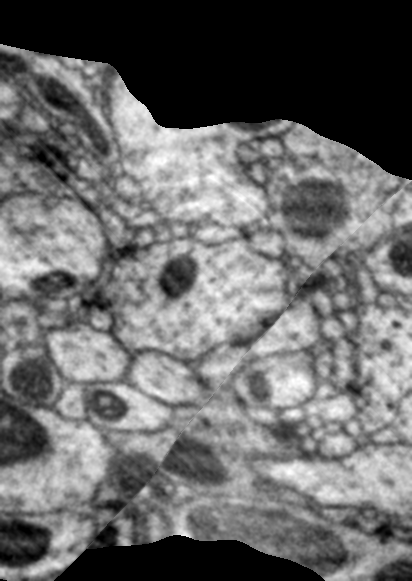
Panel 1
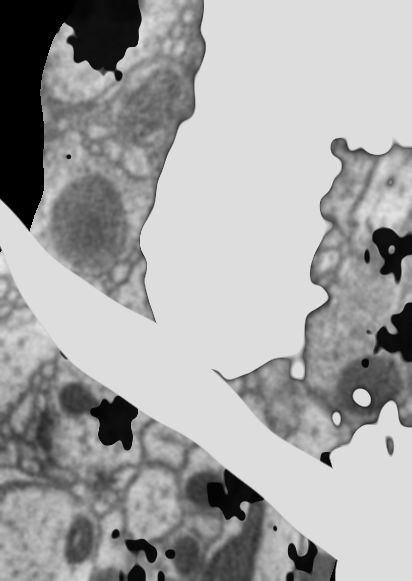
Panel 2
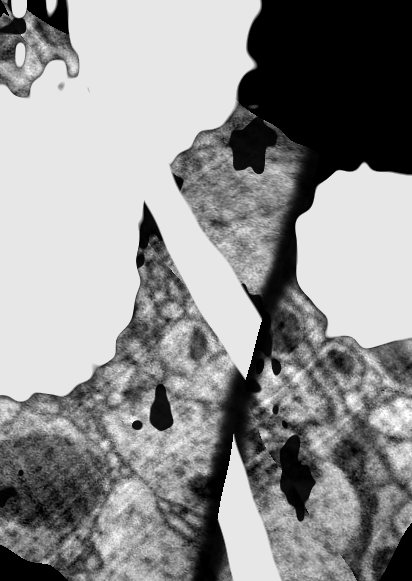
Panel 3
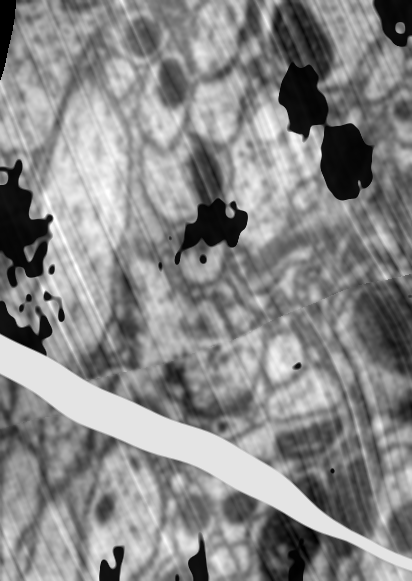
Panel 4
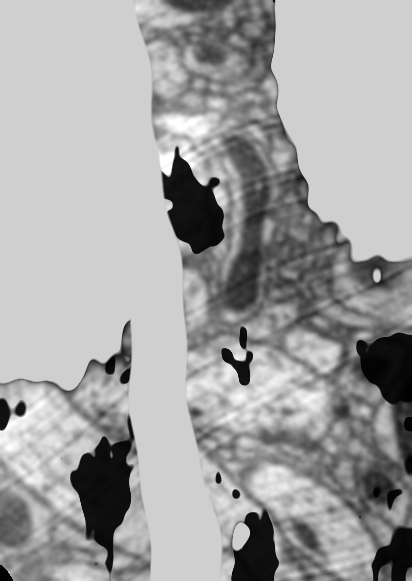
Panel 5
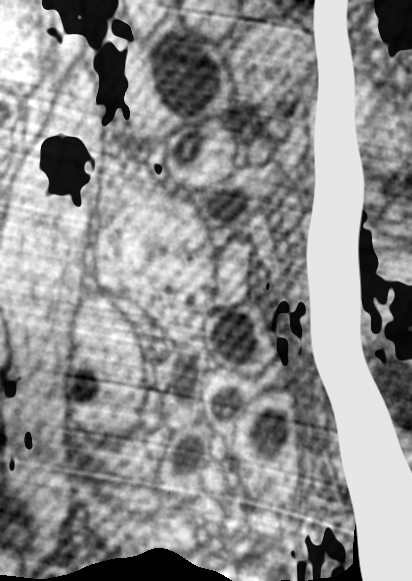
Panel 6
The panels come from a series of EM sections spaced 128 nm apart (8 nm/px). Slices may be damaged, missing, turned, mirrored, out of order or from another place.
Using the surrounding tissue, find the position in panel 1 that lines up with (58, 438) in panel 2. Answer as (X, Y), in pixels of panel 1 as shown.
(135, 260)

